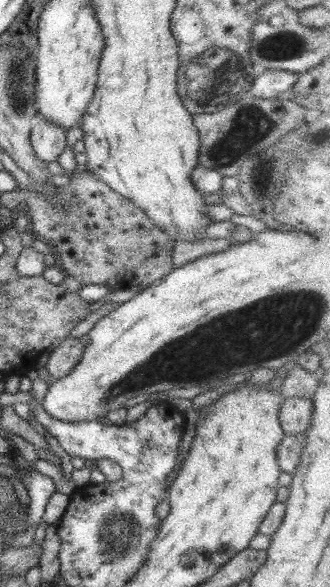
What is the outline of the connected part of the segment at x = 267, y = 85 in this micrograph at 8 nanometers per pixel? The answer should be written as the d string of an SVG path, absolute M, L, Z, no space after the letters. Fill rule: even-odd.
M267 69L251 83L249 95L261 99L287 96L299 75L300 73Z

